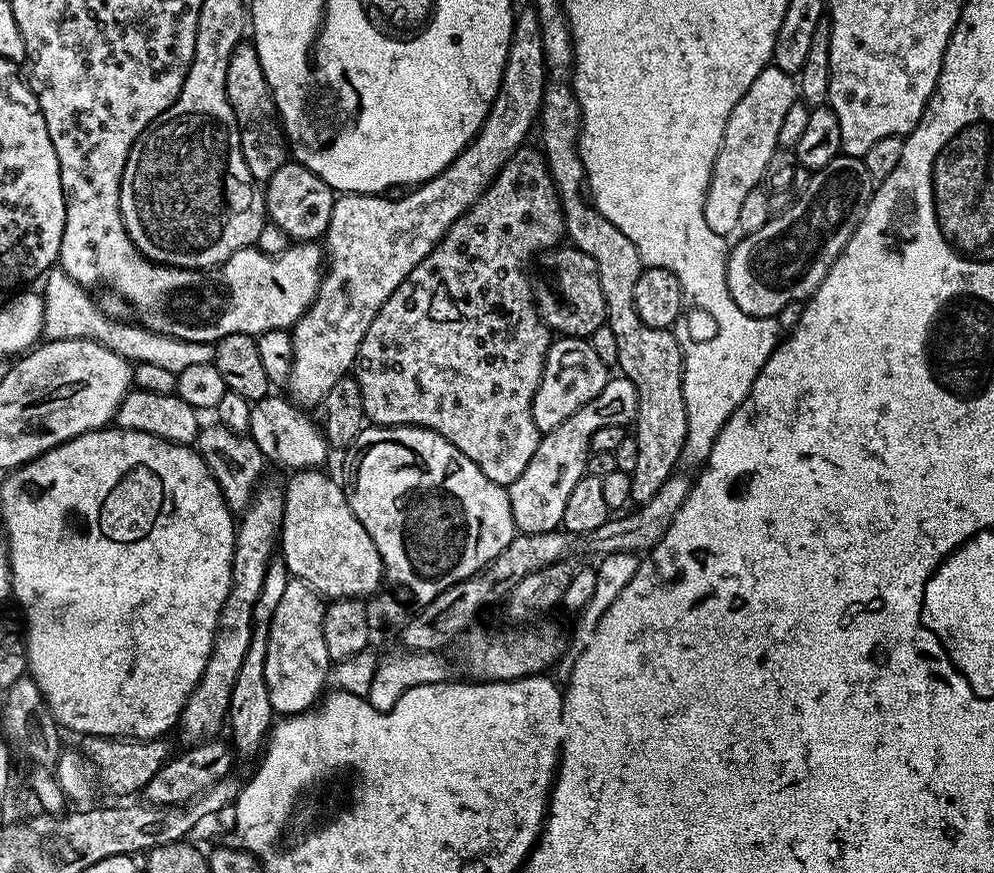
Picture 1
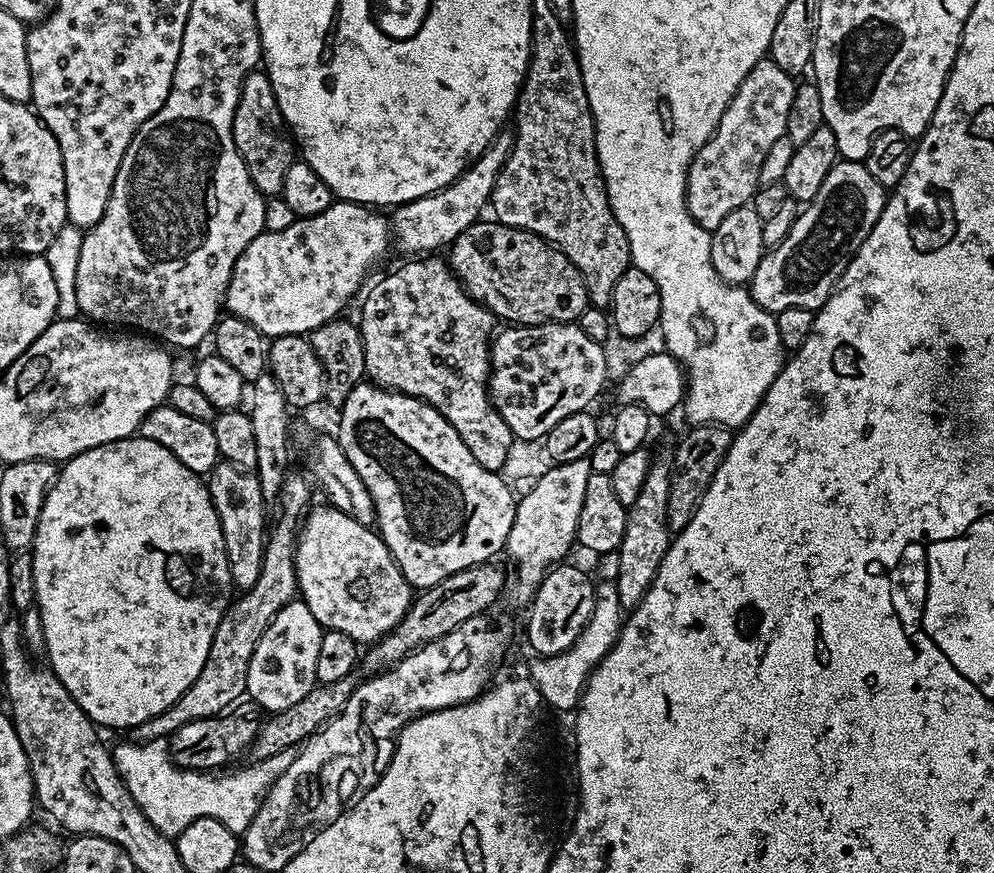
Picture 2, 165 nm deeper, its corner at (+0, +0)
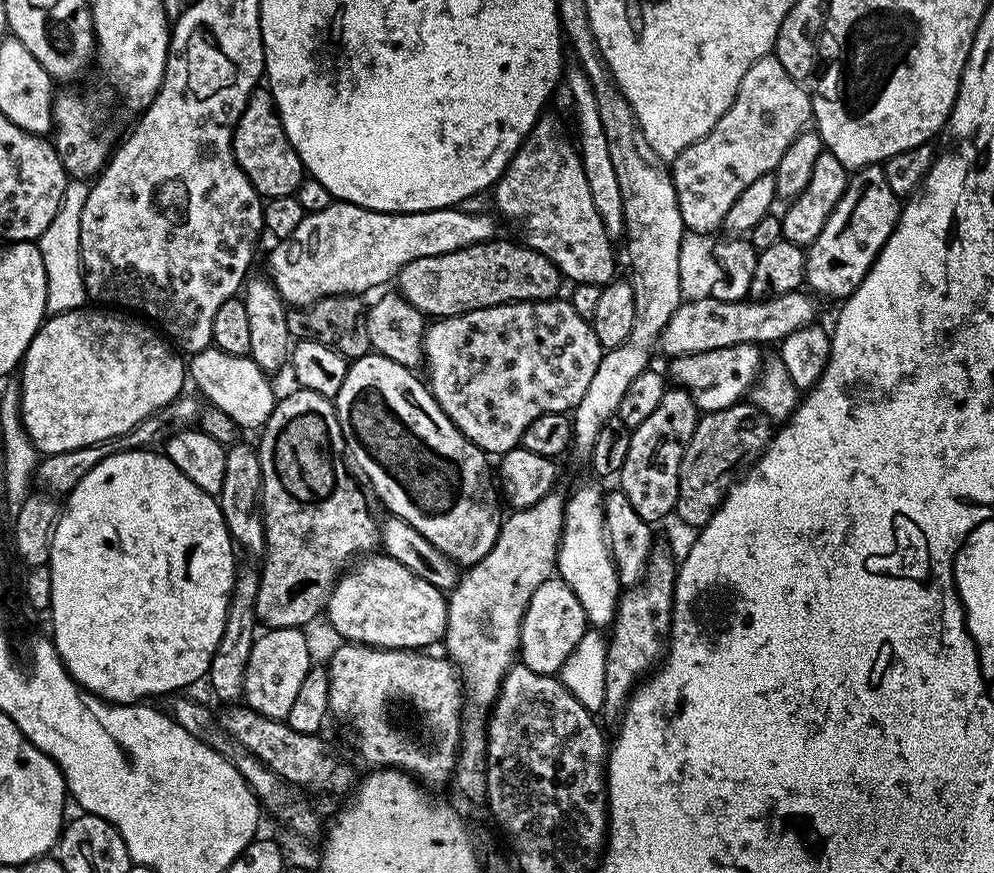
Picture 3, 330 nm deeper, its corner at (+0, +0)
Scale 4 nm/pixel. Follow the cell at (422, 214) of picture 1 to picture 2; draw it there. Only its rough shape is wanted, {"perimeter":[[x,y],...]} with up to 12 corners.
{"perimeter":[[501,130],[453,184],[399,205],[394,244],[432,254],[481,219],[512,148]]}

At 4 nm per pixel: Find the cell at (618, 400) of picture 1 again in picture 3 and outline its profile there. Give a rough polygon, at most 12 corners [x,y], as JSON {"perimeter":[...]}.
{"perimeter":[[755,344],[671,361],[701,413],[741,403],[762,365]]}

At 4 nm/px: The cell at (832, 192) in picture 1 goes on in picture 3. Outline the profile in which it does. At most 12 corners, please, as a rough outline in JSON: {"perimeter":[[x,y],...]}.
{"perimeter":[[883,167],[849,179],[804,257],[817,297],[847,298],[896,228]]}

